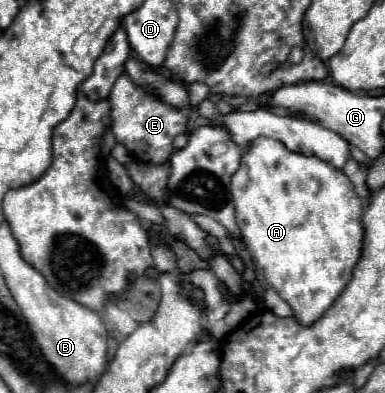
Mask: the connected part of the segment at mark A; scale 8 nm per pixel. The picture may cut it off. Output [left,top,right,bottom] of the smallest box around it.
[232,138,364,324]

